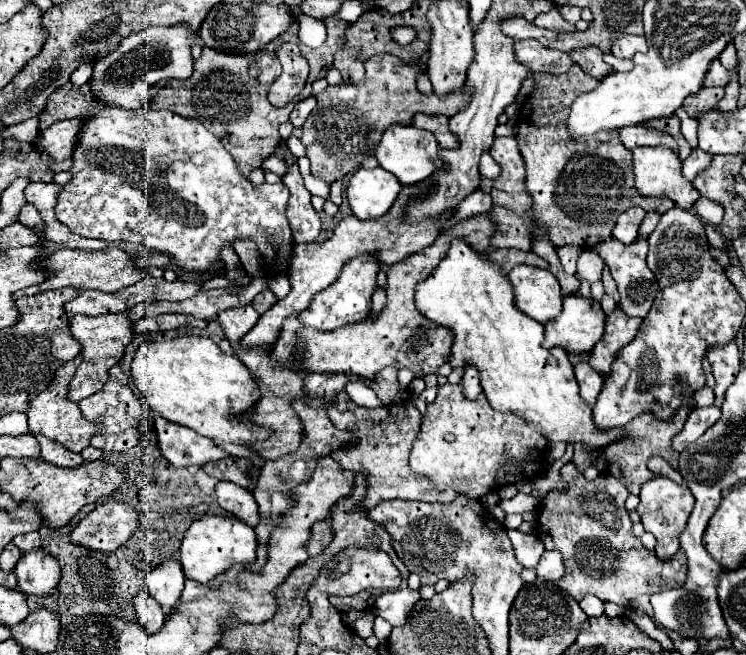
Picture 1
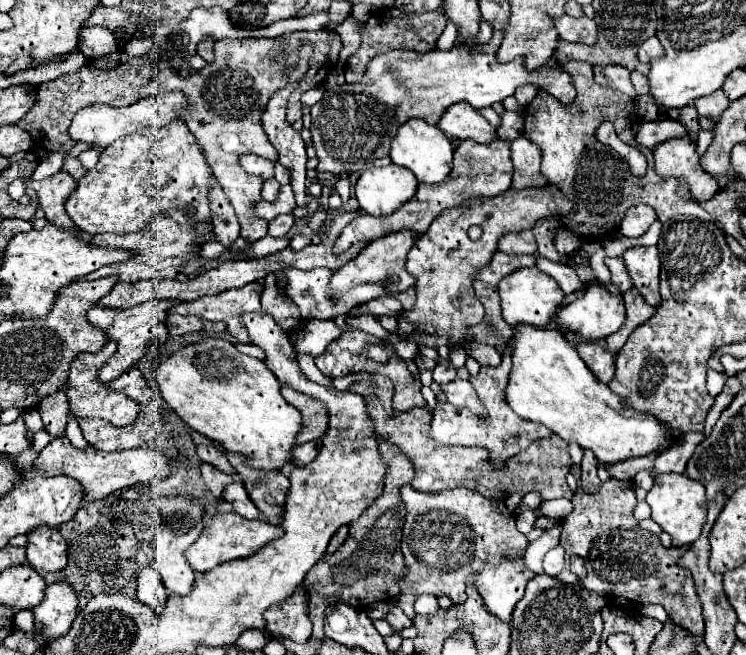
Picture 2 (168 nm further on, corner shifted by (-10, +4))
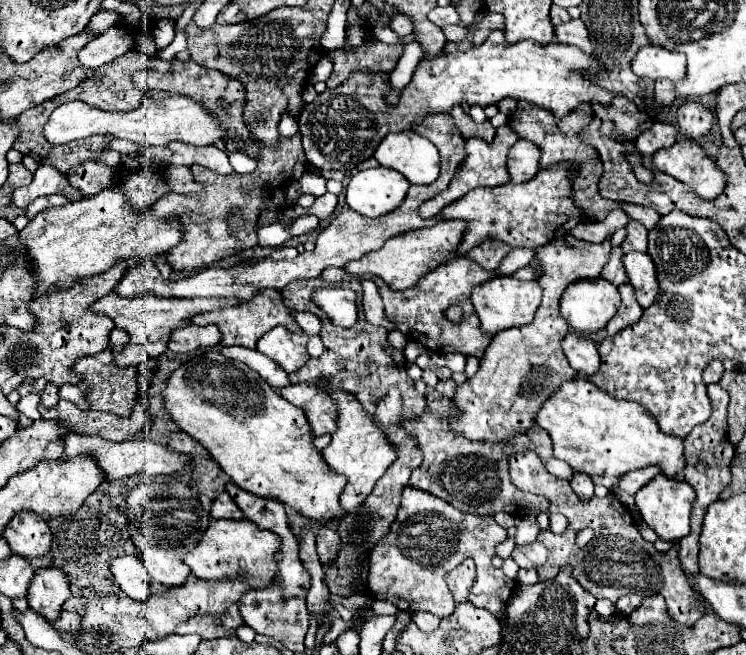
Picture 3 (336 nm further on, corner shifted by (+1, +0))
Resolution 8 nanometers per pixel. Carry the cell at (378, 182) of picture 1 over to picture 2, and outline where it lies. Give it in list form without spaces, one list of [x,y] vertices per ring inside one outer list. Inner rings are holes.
[[[389,164],[385,168],[365,170],[355,184],[355,196],[367,214],[387,216],[411,200],[417,184],[411,170]]]

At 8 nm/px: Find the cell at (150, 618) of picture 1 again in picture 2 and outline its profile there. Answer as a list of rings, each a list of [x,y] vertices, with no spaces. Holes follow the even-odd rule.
[[[147,564],[137,572],[137,598],[145,604],[149,604],[159,616],[163,614],[163,608],[167,604],[167,590],[161,582],[159,572]]]

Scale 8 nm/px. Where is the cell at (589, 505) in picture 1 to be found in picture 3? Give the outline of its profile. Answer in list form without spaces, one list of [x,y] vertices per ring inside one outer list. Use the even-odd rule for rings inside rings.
[[[514,452],[510,456],[510,478],[522,492],[546,496],[550,502],[550,510],[560,512],[568,518],[568,530],[562,536],[556,536],[552,532],[538,534],[538,542],[542,542],[550,550],[548,564],[544,564],[544,568],[540,568],[538,572],[542,582],[554,578],[564,566],[570,564],[574,578],[596,598],[608,598],[616,602],[618,598],[628,594],[638,594],[640,598],[662,594],[666,598],[670,618],[678,624],[692,626],[702,616],[702,612],[698,610],[696,594],[692,592],[692,586],[688,584],[688,578],[684,576],[678,562],[678,544],[672,544],[666,554],[660,554],[654,544],[642,540],[632,518],[628,516],[628,520],[624,520],[626,510],[616,494],[610,492],[604,498],[592,496],[590,502],[582,502],[572,492],[568,480],[560,480],[548,472],[536,452]],[[582,528],[594,530],[594,538],[584,548],[576,546],[574,542],[574,532],[580,532]]]

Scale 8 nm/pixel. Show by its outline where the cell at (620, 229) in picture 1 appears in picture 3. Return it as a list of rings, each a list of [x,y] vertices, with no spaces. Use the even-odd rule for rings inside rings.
[[[630,220],[626,224],[626,238],[622,242],[622,250],[624,252],[632,252],[632,250],[640,250],[646,252],[646,238],[648,238],[648,230],[638,222],[638,220]]]

